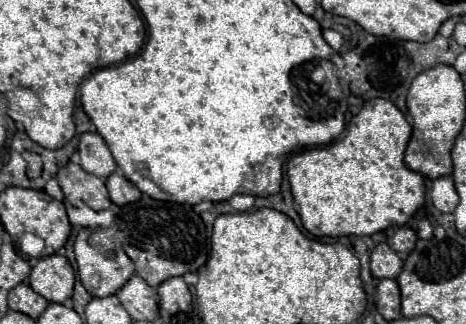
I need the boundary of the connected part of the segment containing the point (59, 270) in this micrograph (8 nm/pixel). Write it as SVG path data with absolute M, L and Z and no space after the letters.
M61 255L41 257L29 275L31 289L49 303L63 303L71 295L73 283L75 273Z

